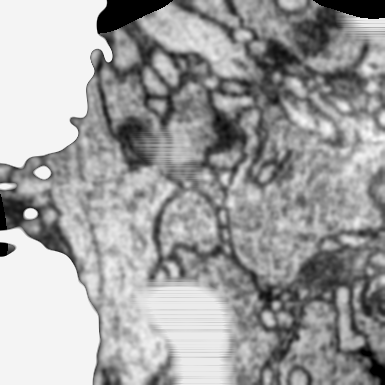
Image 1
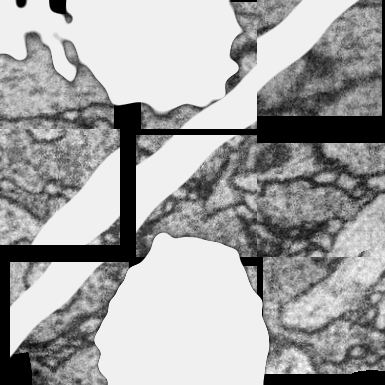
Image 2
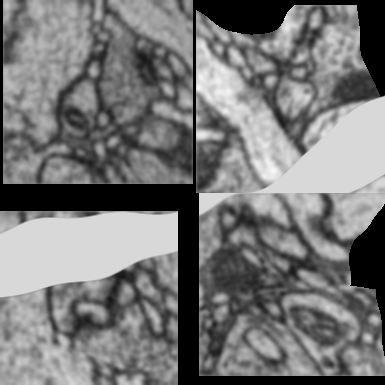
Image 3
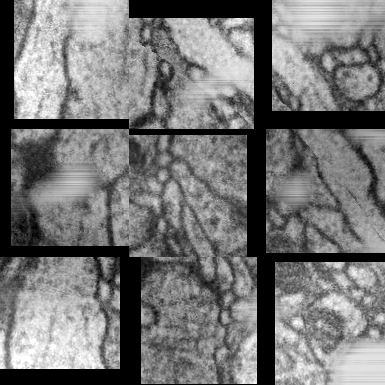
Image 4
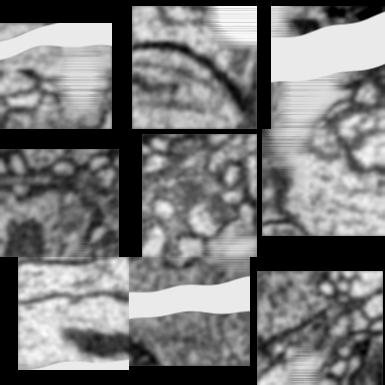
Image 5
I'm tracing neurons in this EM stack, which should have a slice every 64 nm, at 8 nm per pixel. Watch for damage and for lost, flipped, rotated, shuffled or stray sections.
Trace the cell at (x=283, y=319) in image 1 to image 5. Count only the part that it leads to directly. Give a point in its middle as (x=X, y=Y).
(x=107, y=176)

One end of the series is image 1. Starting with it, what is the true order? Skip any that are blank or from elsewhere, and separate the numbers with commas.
1, 2, 3, 4, 5

